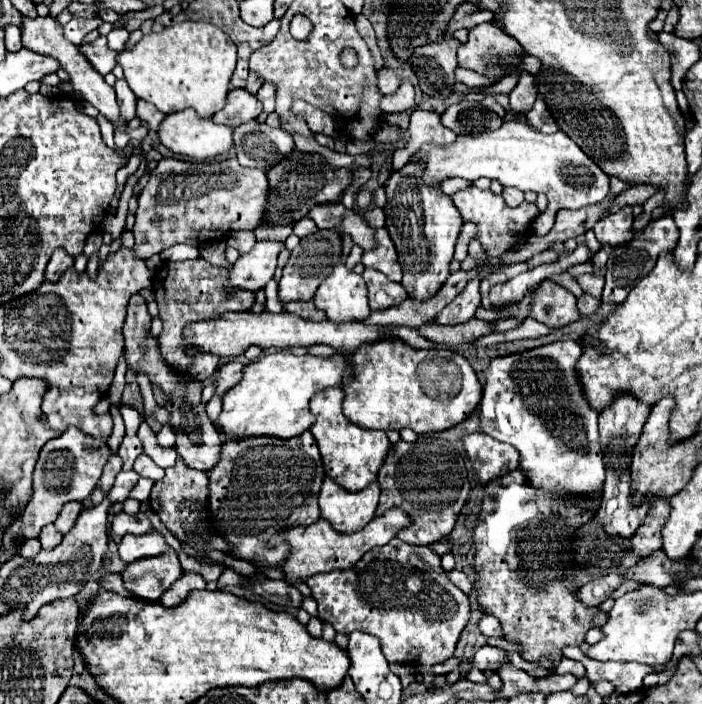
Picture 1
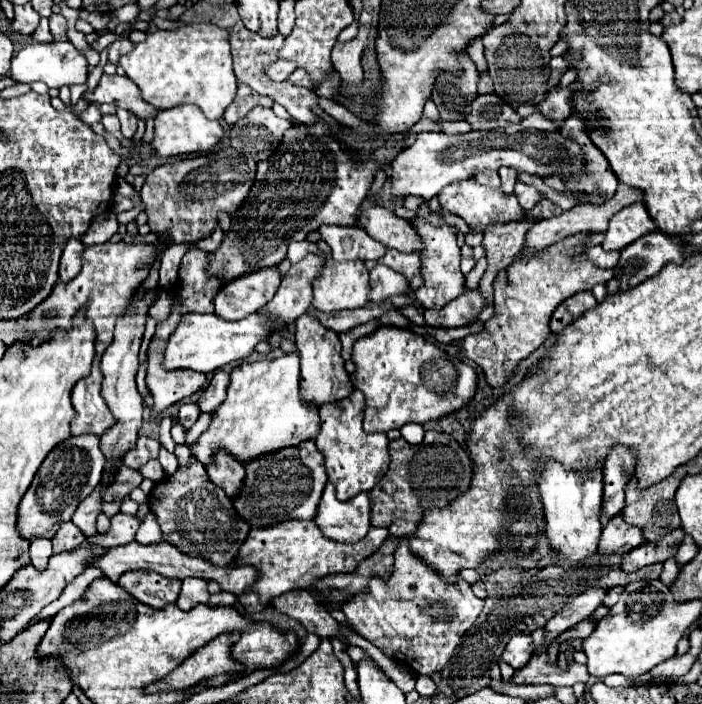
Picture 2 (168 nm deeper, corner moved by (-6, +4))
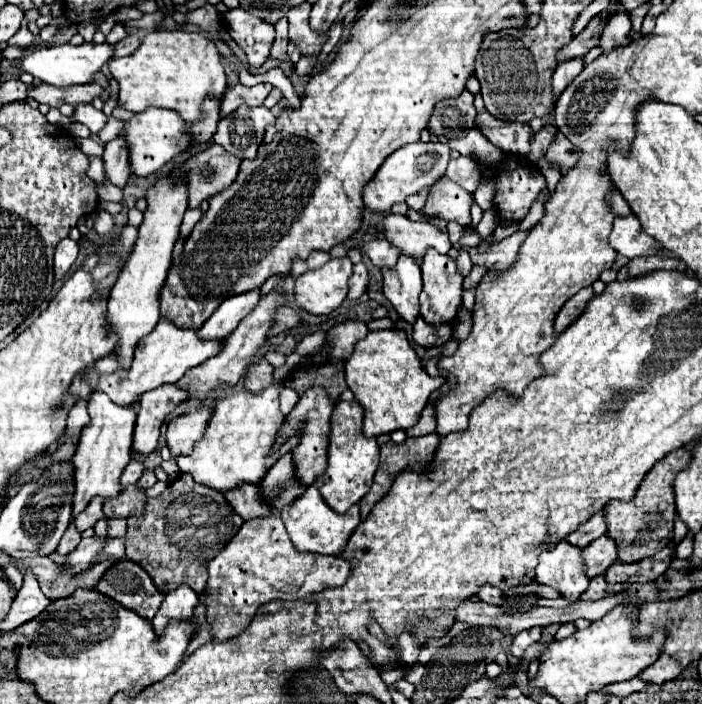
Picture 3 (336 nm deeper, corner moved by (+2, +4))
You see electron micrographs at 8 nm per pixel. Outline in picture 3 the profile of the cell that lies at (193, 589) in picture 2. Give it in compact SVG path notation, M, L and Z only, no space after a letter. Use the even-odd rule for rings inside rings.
M187 585L177 587L175 591L165 595L165 601L161 603L157 615L151 621L153 631L157 631L157 635L161 635L161 631L165 631L167 623L189 621L193 617L195 607L197 607L197 593Z

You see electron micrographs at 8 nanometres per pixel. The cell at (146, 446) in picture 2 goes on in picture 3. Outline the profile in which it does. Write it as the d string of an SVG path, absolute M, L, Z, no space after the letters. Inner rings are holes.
M131 459L129 465L125 467L125 473L121 475L121 489L125 491L125 487L129 487L129 485L137 485L141 473L143 473L143 463L137 461L137 459Z

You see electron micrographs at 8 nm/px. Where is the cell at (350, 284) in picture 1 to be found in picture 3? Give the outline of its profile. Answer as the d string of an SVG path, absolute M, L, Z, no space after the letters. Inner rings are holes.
M349 257L331 259L323 267L305 271L295 279L295 303L311 315L333 313L347 297L347 281L353 263Z

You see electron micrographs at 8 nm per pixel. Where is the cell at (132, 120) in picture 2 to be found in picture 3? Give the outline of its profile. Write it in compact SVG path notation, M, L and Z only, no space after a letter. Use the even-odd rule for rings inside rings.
M115 137L113 141L109 141L105 145L105 153L103 153L103 169L105 169L105 177L117 185L117 187L125 187L131 169L129 169L129 159L127 159L127 145L123 137Z

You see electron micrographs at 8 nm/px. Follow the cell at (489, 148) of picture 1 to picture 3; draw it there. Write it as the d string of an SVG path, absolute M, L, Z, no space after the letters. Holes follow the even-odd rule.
M413 143L397 149L375 173L369 187L363 187L363 203L373 213L387 213L393 203L405 201L409 195L419 193L423 187L433 185L447 169L449 147L443 143Z

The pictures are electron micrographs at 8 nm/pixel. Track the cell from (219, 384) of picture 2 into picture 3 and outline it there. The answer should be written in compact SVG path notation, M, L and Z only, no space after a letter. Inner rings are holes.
M199 405L167 425L167 447L173 457L189 455L189 451L193 451L195 441L199 441L207 429L209 417L209 407Z

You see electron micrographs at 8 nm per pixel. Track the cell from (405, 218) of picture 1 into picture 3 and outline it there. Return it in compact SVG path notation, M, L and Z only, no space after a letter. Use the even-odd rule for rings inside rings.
M429 249L423 257L423 291L419 295L421 317L427 323L451 323L461 307L463 275L449 255Z

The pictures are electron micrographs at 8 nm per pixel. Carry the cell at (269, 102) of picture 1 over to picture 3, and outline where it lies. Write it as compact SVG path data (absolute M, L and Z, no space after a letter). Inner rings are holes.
M301 57L301 59L295 63L295 73L297 73L297 75L311 75L315 65L317 65L317 57Z

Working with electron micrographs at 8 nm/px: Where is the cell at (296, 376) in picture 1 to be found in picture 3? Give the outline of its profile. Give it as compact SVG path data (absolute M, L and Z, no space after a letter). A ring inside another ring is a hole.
M275 381L263 393L249 393L249 391L229 391L229 397L217 399L215 413L205 429L205 435L195 443L191 455L177 457L177 465L181 473L189 473L197 483L215 489L215 491L231 491L241 483L261 483L261 475L277 463L277 459L289 453L297 443L299 437L291 437L285 445L275 451L273 443L277 439L277 429L283 423L283 415L279 411L279 391L283 389L281 381Z

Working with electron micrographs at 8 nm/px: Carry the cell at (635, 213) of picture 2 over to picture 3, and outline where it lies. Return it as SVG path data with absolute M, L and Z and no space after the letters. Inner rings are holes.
M635 215L615 219L613 231L609 237L609 245L617 253L621 253L629 259L635 259L635 257L641 257L647 253L655 255L655 253L665 251L661 247L661 243L657 243L651 235L645 235L645 231L643 231L643 227Z

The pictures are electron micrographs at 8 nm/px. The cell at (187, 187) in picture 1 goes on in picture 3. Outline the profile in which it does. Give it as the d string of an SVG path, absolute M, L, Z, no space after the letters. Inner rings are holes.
M213 143L195 159L185 161L183 171L189 189L189 207L199 207L203 199L223 191L235 181L241 159L229 155L221 145Z

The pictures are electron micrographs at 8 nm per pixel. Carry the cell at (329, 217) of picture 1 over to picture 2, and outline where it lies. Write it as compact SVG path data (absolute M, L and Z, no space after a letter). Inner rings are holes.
M373 205L361 211L357 225L365 229L367 235L383 243L385 247L393 247L397 251L421 251L421 241L409 221L399 219L393 211Z

